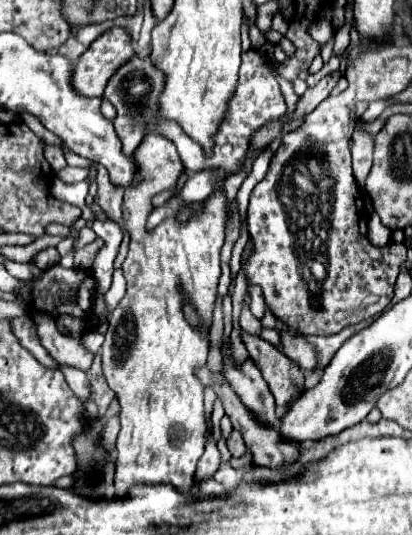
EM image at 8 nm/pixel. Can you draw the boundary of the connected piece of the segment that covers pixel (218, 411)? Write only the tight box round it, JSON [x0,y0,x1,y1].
[212,398,225,443]

